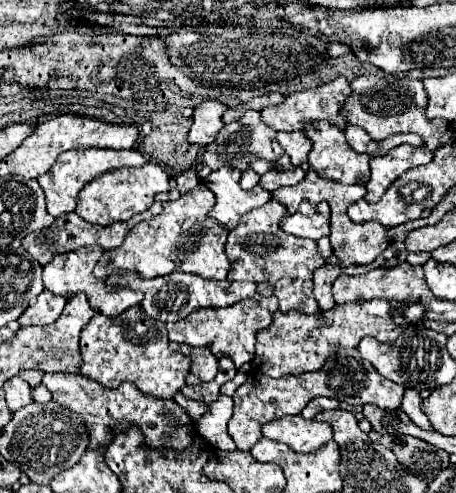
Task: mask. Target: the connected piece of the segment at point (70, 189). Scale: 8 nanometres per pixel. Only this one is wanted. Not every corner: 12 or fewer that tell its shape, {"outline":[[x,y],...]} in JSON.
{"outline":[[66,150],[38,178],[48,212],[74,212],[96,176],[146,164],[138,150]]}

